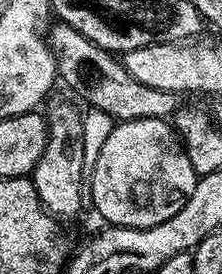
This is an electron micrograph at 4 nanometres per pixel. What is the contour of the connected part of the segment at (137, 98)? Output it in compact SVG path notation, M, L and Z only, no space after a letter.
M58 23L49 30L48 40L50 50L54 52L54 61L58 64L58 77L66 80L87 101L90 109L104 111L113 117L115 122L170 119L179 109L179 94L159 91L157 87L147 87L145 83L132 79L132 75L128 75L128 71L115 54L92 43L87 37L80 35L80 31Z

